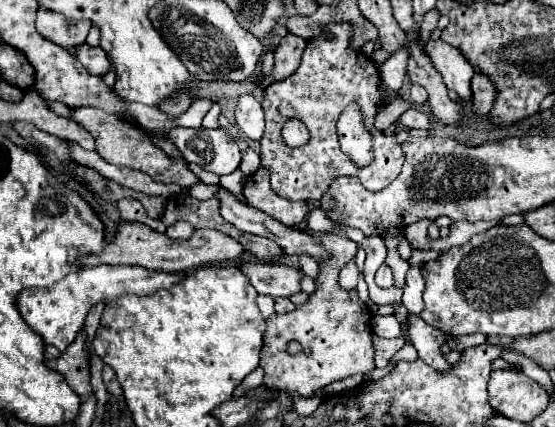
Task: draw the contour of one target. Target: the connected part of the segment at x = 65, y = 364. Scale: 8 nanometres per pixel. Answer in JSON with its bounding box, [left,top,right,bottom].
[50,332,92,398]

